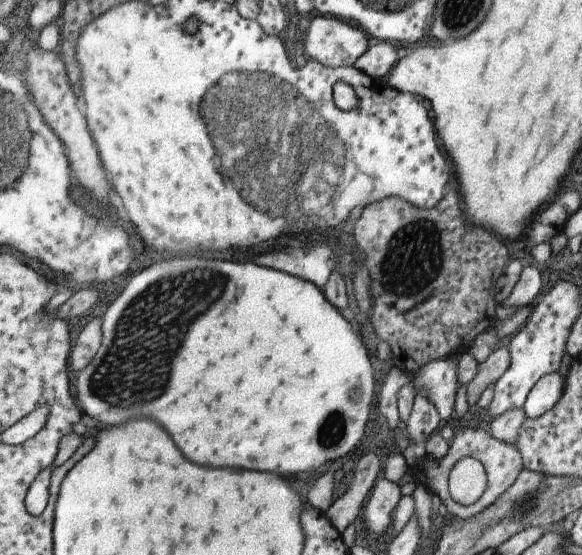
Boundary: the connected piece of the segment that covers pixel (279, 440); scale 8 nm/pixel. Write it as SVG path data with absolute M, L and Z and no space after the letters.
M206 257L164 259L136 273L128 281L124 291L108 305L102 318L102 347L98 349L92 363L75 377L77 407L84 415L94 417L102 425L116 425L130 417L144 415L164 425L180 451L198 465L242 467L256 471L274 471L280 475L290 471L312 471L327 462L333 463L349 453L364 437L370 405L375 399L374 389L379 382L377 373L372 370L362 337L354 333L339 310L327 301L324 291L310 281L256 263L230 263Z

